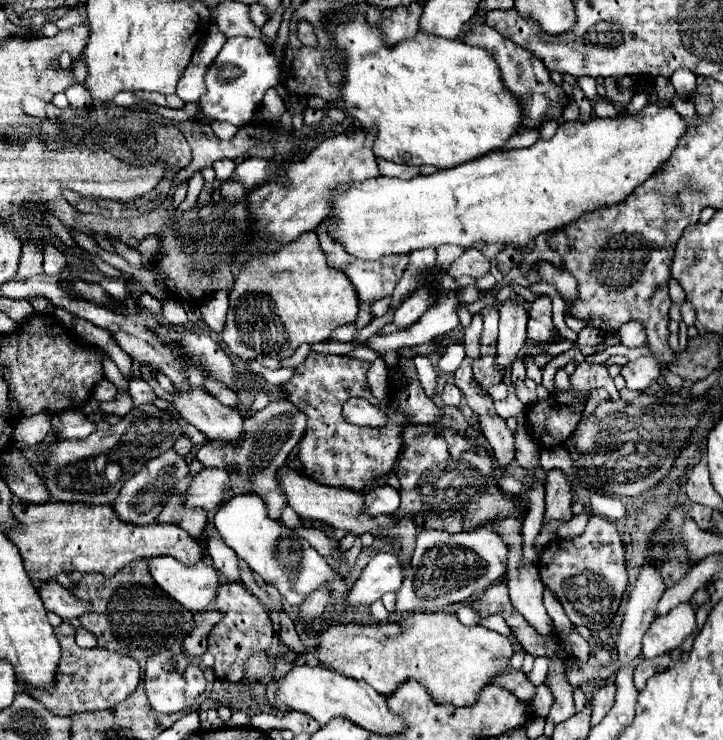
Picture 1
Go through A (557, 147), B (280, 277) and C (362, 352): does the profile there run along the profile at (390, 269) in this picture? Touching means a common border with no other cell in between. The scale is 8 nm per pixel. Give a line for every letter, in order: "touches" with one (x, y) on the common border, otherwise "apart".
A: touches (356, 255)
B: touches (335, 268)
C: apart

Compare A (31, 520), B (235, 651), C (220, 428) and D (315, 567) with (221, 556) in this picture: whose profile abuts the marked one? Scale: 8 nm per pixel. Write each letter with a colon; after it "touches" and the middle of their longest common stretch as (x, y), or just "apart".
A: touches (206, 553)
B: touches (232, 581)
C: apart
D: touches (225, 543)

